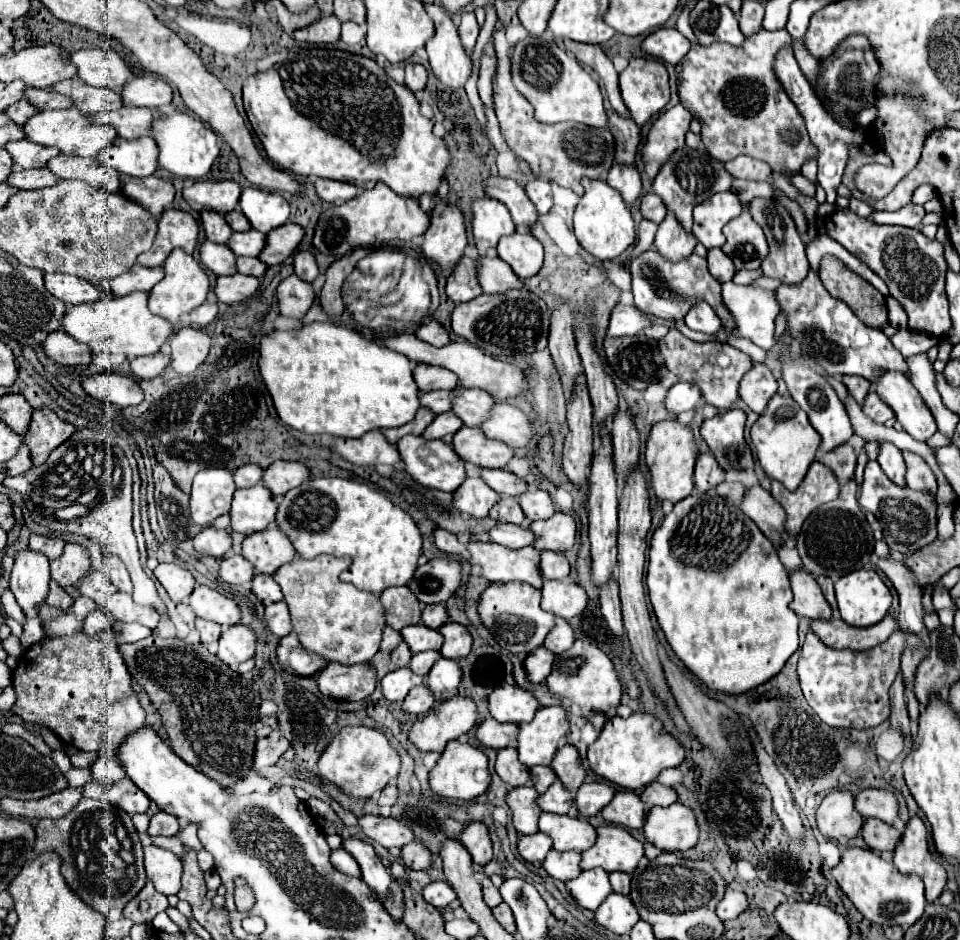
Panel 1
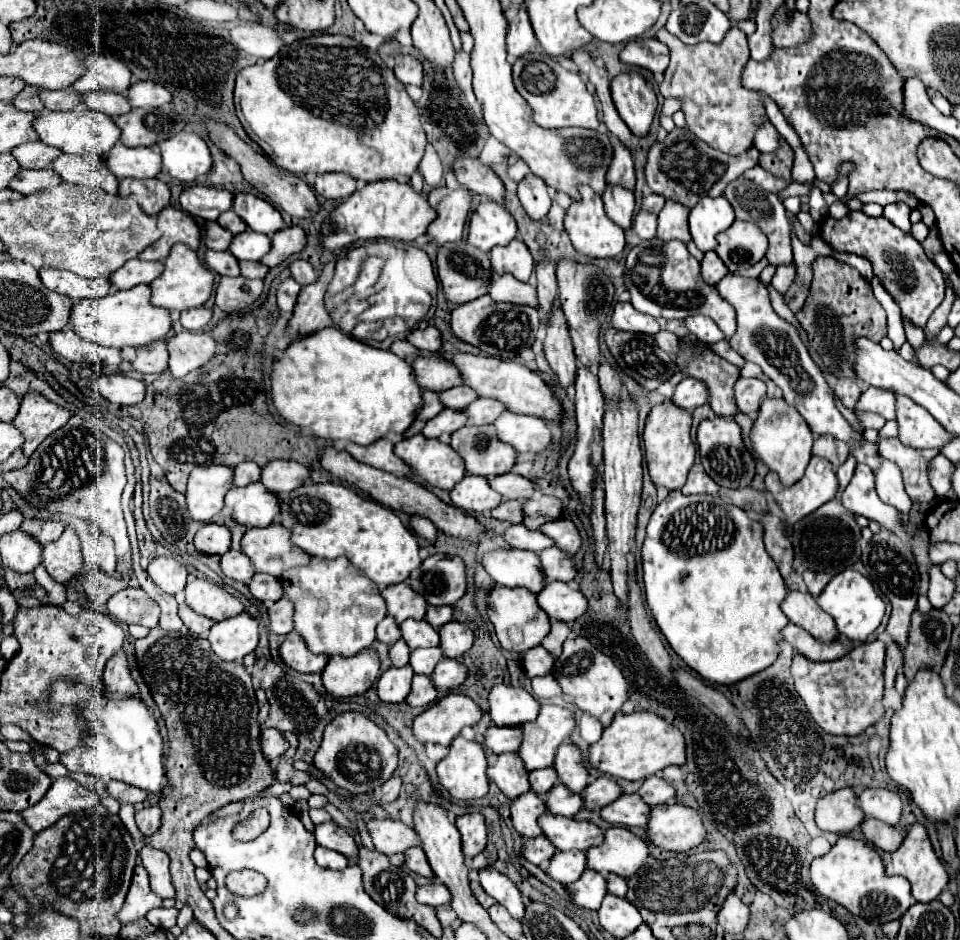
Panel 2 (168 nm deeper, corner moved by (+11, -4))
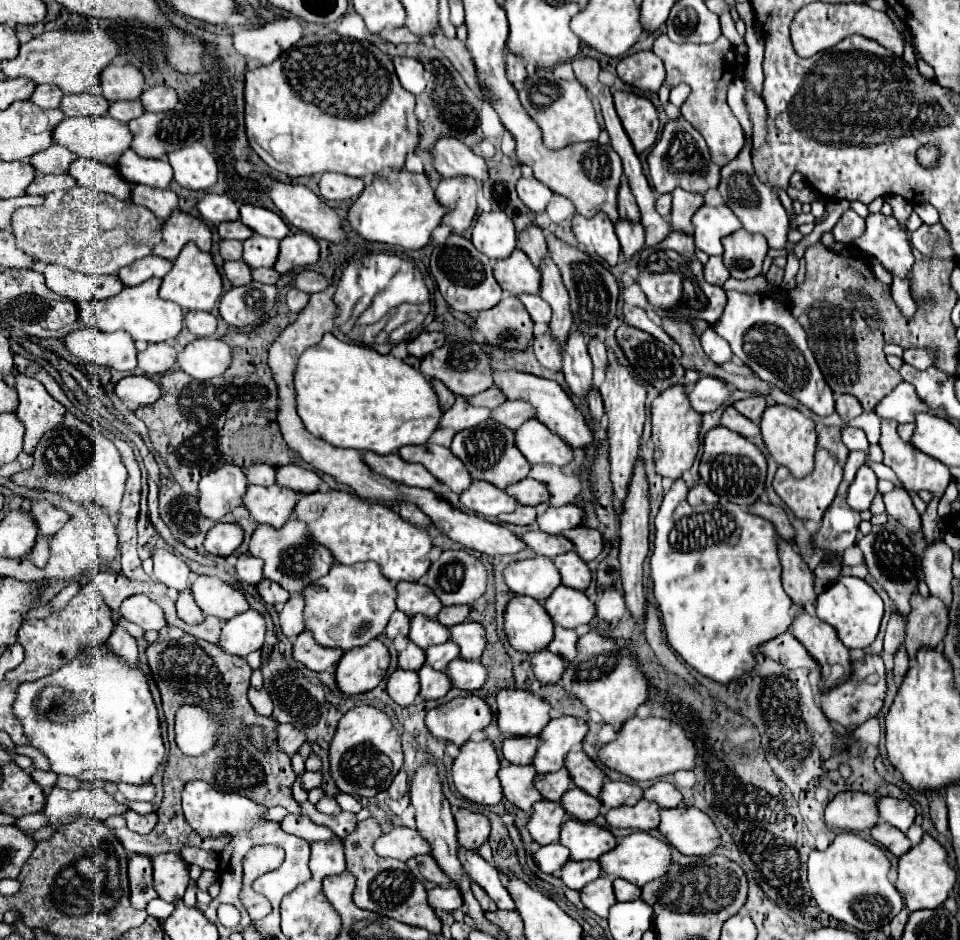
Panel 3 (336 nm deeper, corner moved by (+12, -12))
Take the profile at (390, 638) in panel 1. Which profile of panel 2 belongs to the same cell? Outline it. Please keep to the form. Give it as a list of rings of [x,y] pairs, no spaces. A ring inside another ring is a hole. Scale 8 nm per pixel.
[[[385,618],[385,620],[381,620],[379,622],[379,626],[377,626],[377,640],[379,642],[385,642],[385,644],[395,644],[397,640],[401,638],[401,632],[399,632],[399,626],[397,626],[397,622],[393,622],[393,618]]]

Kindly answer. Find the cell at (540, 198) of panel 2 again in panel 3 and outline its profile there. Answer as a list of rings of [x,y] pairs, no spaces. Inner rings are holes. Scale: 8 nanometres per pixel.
[[[534,176],[530,178],[520,178],[516,184],[516,190],[520,194],[520,200],[532,210],[532,212],[544,212],[546,204],[550,202],[552,190],[538,182]]]

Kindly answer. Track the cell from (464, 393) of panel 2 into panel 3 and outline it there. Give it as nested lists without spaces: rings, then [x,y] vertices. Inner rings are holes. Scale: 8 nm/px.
[[[492,386],[492,388],[488,388],[488,390],[484,390],[484,392],[476,394],[476,396],[472,396],[470,402],[474,406],[486,406],[486,408],[492,410],[496,406],[502,406],[506,402],[506,396],[502,394],[502,390],[498,386]]]

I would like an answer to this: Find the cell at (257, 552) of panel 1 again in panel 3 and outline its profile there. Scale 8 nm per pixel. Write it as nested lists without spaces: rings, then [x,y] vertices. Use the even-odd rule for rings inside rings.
[[[296,518],[286,522],[282,528],[260,524],[252,534],[250,554],[264,560],[264,578],[274,580],[288,592],[298,592],[298,594],[302,594],[306,586],[320,580],[324,574],[328,574],[328,570],[334,564],[332,552],[326,546],[312,542],[306,522],[300,522]]]

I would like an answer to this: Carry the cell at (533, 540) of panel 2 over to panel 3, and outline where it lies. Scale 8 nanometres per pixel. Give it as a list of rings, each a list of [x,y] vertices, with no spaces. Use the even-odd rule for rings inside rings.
[[[542,530],[526,532],[526,534],[522,536],[522,540],[524,540],[536,554],[546,556],[546,558],[552,558],[552,560],[554,560],[558,554],[564,554],[564,552],[574,550],[574,544],[572,544],[566,536],[562,536],[562,534],[558,534],[558,536],[546,534],[546,532],[542,532]]]

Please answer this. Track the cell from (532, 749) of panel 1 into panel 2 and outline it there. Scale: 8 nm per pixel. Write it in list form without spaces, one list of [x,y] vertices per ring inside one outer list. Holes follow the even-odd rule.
[[[541,706],[537,720],[523,724],[523,742],[517,750],[525,768],[539,770],[553,764],[557,746],[569,738],[575,726],[571,710],[561,706]]]

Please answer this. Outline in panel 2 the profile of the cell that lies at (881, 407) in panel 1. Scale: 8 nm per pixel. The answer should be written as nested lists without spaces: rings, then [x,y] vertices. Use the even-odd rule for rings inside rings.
[[[869,386],[857,406],[857,412],[875,412],[879,416],[883,416],[885,420],[895,420],[895,396],[891,390],[877,390],[873,386]]]

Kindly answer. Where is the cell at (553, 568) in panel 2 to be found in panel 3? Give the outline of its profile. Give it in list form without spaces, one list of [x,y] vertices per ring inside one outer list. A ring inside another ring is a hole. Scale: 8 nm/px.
[[[566,552],[566,554],[556,556],[554,564],[562,574],[562,584],[576,590],[586,590],[590,586],[592,572],[588,564],[576,552]]]

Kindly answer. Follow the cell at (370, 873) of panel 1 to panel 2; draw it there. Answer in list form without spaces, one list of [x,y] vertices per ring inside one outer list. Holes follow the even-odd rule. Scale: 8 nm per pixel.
[[[323,822],[323,824],[315,826],[315,840],[323,848],[341,852],[349,862],[357,862],[357,858],[359,858],[359,848],[357,848],[353,836],[335,822]]]

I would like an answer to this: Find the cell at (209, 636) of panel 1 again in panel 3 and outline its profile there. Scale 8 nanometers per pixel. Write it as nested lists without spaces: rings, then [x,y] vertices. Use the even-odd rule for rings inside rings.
[[[186,588],[180,592],[178,600],[176,600],[176,610],[178,610],[178,616],[186,622],[186,624],[200,624],[204,620],[204,612],[200,612],[194,596],[192,596],[192,590]]]

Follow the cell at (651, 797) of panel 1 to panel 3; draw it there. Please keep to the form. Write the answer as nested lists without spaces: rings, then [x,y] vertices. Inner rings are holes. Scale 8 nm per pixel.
[[[658,780],[654,786],[650,786],[644,792],[644,798],[660,804],[662,808],[676,808],[682,804],[680,790],[672,782],[664,782],[664,780]]]

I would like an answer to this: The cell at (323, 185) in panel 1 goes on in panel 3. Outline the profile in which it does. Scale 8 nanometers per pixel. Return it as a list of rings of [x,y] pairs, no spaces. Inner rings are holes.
[[[326,172],[322,174],[318,186],[322,198],[326,200],[348,200],[360,196],[360,192],[364,190],[364,180],[336,172]]]

